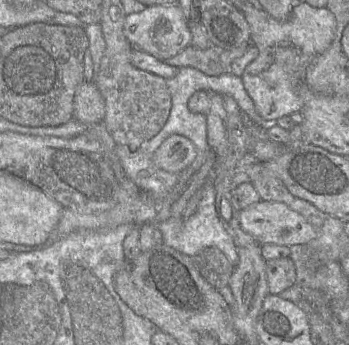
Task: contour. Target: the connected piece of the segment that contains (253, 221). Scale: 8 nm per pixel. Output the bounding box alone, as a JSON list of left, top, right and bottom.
[239,200,317,247]

